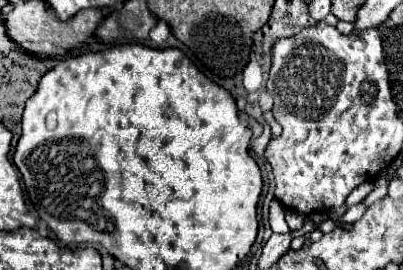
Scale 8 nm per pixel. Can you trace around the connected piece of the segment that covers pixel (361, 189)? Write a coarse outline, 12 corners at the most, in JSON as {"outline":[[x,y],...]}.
{"outline":[[372,182],[355,188],[345,201],[350,207],[362,202],[373,191]]}

